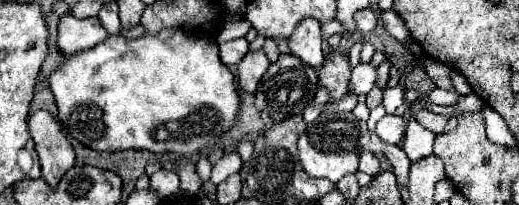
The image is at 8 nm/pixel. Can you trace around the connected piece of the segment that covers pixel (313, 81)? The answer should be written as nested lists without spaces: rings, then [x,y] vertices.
[[[280,55],[278,61],[268,67],[260,81],[260,87],[256,89],[256,109],[260,113],[268,113],[274,121],[284,121],[292,115],[302,113],[304,107],[308,107],[310,101],[314,99],[316,91],[318,91],[316,71],[294,55]]]

